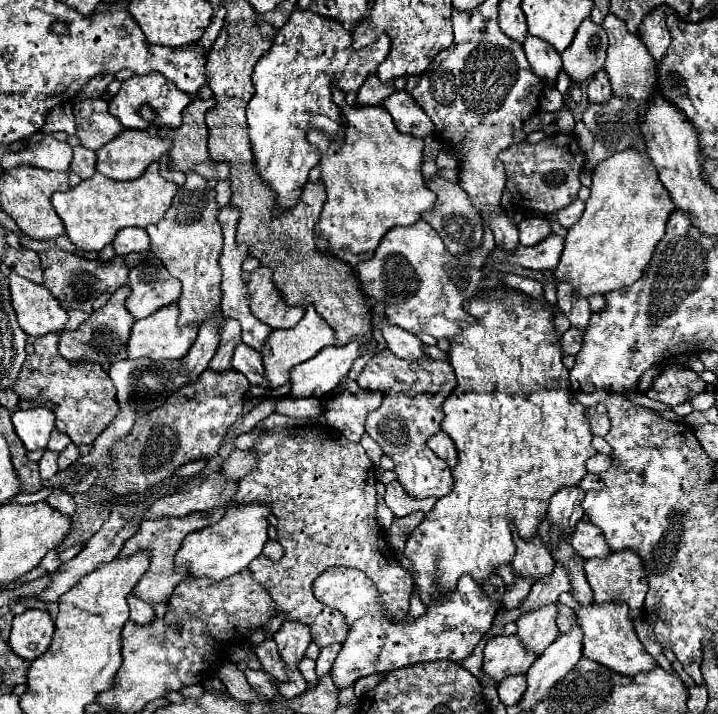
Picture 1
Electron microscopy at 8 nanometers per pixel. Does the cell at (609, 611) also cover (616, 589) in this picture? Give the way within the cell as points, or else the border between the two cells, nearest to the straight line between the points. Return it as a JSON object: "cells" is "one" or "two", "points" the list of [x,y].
{"cells":"two","points":[[594,600],[597,600],[597,603],[604,603],[608,600],[625,602],[627,603],[629,608],[630,618],[634,620]]}

